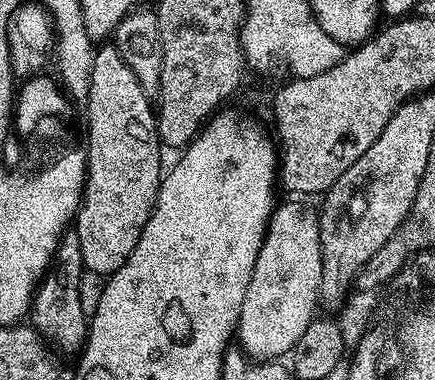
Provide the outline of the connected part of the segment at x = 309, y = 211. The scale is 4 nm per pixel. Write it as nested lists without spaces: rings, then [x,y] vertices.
[[[286,200],[286,202],[277,207],[274,211],[273,217],[270,218],[270,225],[266,227],[266,239],[260,248],[260,256],[256,256],[256,268],[252,268],[252,280],[248,280],[248,292],[244,295],[244,308],[240,308],[240,316],[238,317],[238,329],[236,331],[236,338],[241,349],[245,350],[247,354],[254,360],[278,360],[283,356],[281,354],[289,355],[295,344],[300,340],[300,336],[304,336],[304,328],[308,328],[308,324],[313,322],[316,317],[316,311],[319,309],[320,303],[318,300],[318,293],[320,292],[320,276],[322,275],[322,249],[320,248],[320,224],[318,223],[318,210],[315,207],[305,206],[305,201],[302,200]]]

